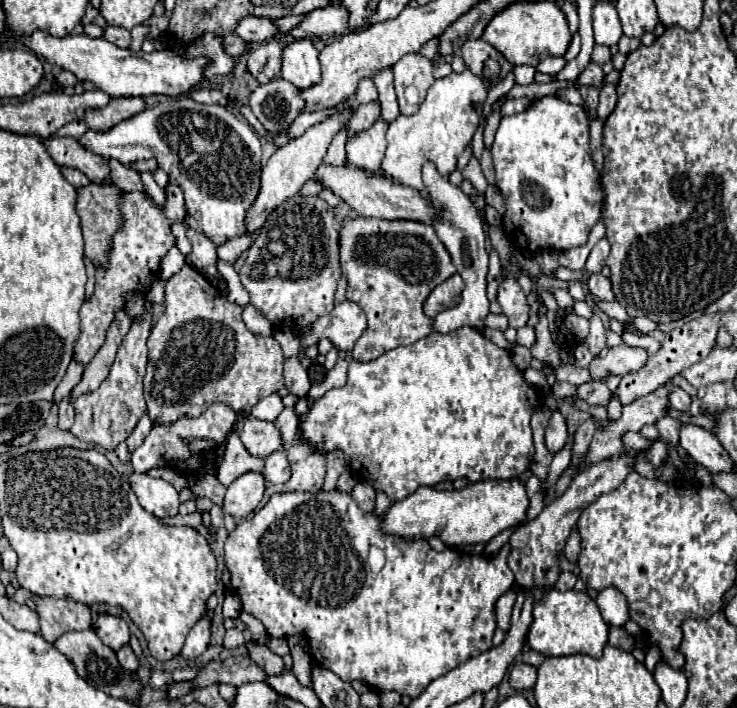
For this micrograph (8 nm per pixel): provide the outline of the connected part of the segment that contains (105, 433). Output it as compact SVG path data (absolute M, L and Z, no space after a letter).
M148 302L146 306L148 306L146 318L140 322L132 322L132 328L128 330L124 342L118 348L118 354L116 354L116 360L112 364L108 378L94 392L86 392L74 400L76 420L74 420L74 426L70 428L70 432L76 438L96 444L104 450L114 450L120 442L124 442L132 434L140 416L146 412L146 402L142 396L142 378L144 378L144 370L146 370L146 362L148 362L146 340L150 334L152 304Z

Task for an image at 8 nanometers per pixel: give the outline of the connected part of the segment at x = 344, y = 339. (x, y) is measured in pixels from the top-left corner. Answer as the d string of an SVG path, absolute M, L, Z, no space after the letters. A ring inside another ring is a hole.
M344 300L336 304L328 316L322 316L316 322L312 322L300 334L300 344L306 348L314 346L322 338L328 338L336 350L350 352L356 340L364 334L364 328L366 328L364 310L356 302Z

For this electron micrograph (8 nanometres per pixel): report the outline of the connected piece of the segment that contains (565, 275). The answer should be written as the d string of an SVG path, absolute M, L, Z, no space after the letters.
M560 266L556 272L552 272L552 278L556 278L556 280L582 280L582 276L584 276L584 272L574 272L574 270L568 270L568 268L564 268L564 266Z

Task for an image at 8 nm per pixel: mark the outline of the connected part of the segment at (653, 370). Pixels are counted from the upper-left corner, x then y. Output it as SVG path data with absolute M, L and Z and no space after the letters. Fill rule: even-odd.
M702 314L700 318L686 322L684 326L672 330L670 334L666 334L666 338L662 340L662 348L648 358L648 364L644 364L644 368L640 368L640 372L630 372L626 376L622 376L622 382L618 386L618 396L622 400L622 404L630 404L632 400L638 400L646 394L656 392L656 388L662 388L670 382L672 376L680 374L684 368L696 364L698 360L702 360L704 356L708 356L708 352L714 348L716 344L716 334L718 334L718 314Z

